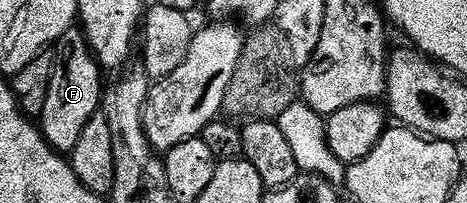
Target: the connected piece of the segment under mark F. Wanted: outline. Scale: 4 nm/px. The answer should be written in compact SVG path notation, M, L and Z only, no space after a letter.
M80 28L69 29L55 46L53 78L47 95L47 103L39 118L39 128L45 141L62 155L72 154L83 127L101 108L103 96L103 70L89 49L89 41Z

